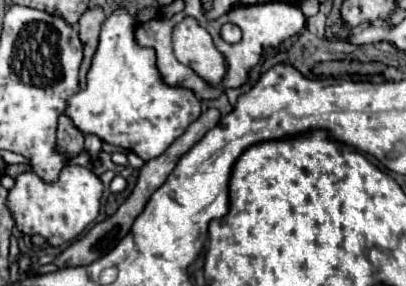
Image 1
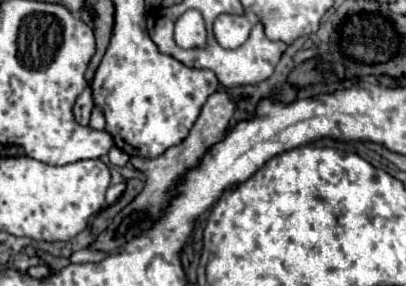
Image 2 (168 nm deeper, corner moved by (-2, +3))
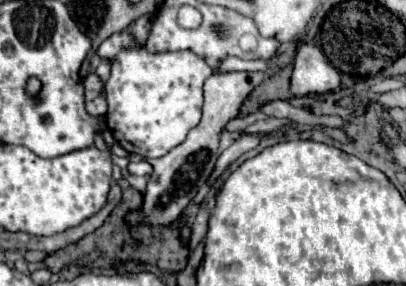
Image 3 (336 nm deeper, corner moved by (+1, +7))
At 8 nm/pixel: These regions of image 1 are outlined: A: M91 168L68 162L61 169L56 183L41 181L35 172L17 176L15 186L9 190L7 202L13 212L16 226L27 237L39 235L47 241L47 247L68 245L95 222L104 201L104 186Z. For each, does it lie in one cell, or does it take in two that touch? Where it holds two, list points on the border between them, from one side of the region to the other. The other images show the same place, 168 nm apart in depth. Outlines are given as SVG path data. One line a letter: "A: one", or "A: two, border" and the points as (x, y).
A: one

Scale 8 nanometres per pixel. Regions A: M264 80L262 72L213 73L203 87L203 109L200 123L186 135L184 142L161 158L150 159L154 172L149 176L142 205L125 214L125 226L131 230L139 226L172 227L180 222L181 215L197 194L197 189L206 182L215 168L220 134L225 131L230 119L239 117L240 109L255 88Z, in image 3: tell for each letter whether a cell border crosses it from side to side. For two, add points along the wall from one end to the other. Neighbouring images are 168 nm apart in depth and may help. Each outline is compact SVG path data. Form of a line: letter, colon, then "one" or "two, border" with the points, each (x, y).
A: one

